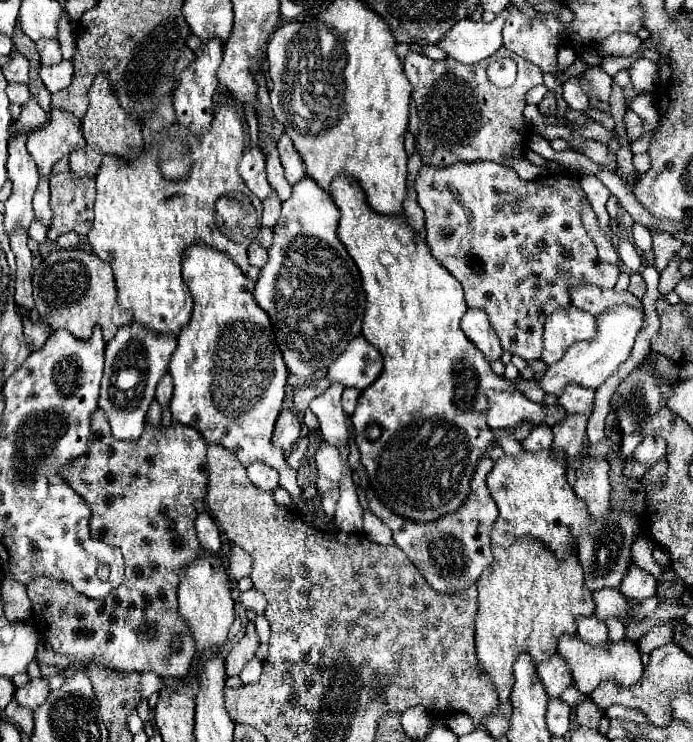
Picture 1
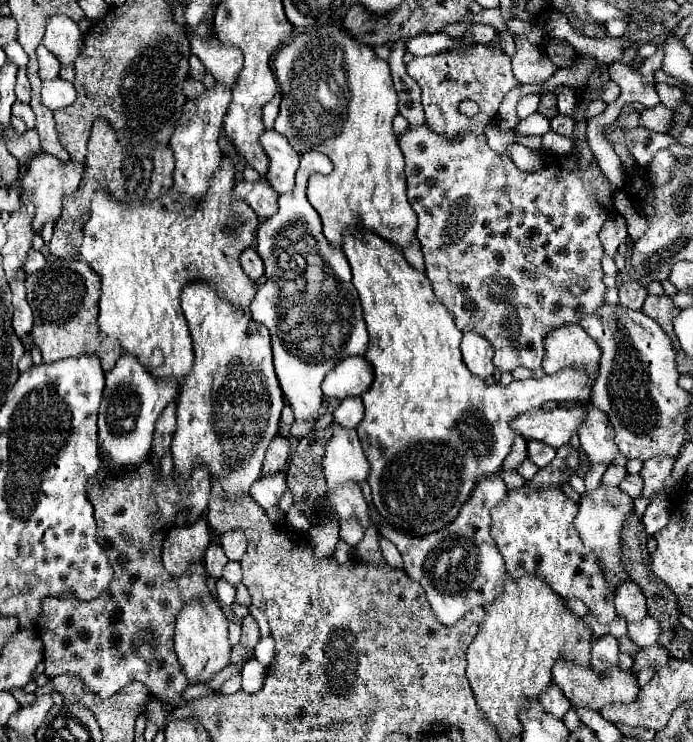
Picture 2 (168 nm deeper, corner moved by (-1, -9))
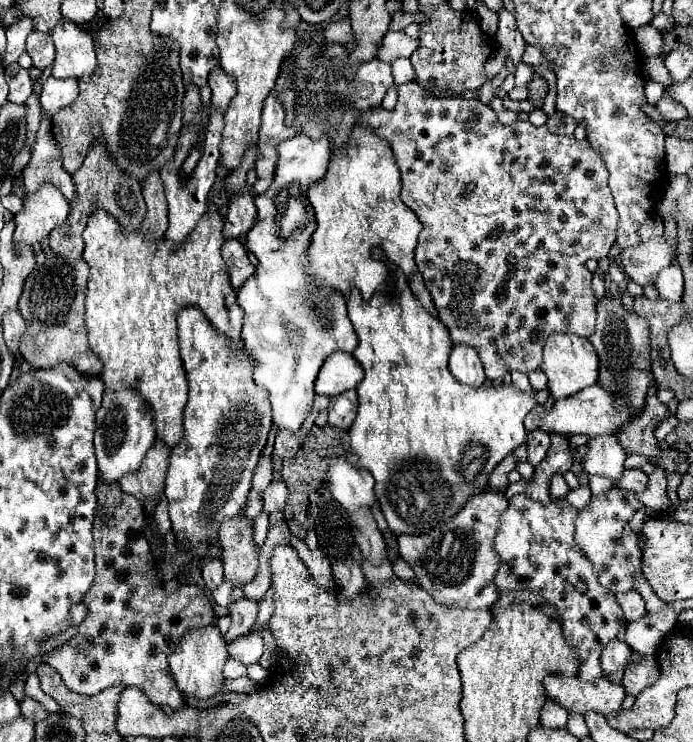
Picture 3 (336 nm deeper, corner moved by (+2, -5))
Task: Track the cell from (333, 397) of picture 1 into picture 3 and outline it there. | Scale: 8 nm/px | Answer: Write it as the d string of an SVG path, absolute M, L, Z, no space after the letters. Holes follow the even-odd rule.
M345 453L329 463L329 489L345 511L355 511L359 507L371 509L377 503L373 485L373 475L363 467L355 467Z

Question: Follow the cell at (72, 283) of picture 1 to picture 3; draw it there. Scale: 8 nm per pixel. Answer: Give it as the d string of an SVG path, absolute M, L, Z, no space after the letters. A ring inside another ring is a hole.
M53 255L53 257L47 257L43 265L37 265L31 271L31 277L25 279L23 295L19 299L19 311L27 321L27 331L21 337L19 351L33 365L33 369L49 369L49 367L55 367L57 363L69 363L85 375L99 375L101 373L103 361L87 345L87 329L85 329L87 275L89 275L89 267L83 259L71 261L71 259Z

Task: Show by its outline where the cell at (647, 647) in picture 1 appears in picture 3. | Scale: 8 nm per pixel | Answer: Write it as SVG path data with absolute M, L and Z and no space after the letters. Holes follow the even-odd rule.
M645 655L641 663L631 663L623 675L623 687L627 695L639 695L645 687L649 687L659 675L659 665L655 655Z

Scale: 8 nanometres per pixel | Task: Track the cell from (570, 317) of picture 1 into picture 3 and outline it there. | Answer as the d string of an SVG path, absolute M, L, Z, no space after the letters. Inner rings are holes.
M551 333L543 345L543 365L541 371L547 375L547 389L555 399L563 399L579 393L585 387L597 383L599 359L587 337L577 337L575 333Z

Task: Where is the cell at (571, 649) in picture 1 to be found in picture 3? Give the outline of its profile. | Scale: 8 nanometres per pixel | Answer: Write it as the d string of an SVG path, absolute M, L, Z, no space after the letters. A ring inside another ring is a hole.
M547 675L543 679L545 693L551 699L557 699L561 707L565 707L569 713L581 713L597 711L601 715L617 713L623 699L625 689L621 685L615 685L609 681L609 677L599 677L595 681L583 681L577 675Z

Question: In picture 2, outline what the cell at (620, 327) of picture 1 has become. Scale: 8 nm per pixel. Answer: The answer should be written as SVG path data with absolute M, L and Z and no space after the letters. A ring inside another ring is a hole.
M364 231L364 239L344 235L342 251L352 267L352 283L360 295L362 315L368 325L370 345L364 359L374 369L372 387L362 393L366 407L364 419L356 433L362 441L366 459L372 465L368 483L372 487L372 501L378 513L400 531L408 535L426 535L450 525L460 511L460 505L470 497L474 485L498 473L502 461L510 453L510 447L518 433L510 427L510 421L534 407L542 407L546 401L590 401L594 381L582 373L582 369L570 367L542 379L512 381L506 387L499 383L486 385L474 377L460 355L462 331L456 329L452 315L434 295L430 281L424 273L410 267L394 245L380 239L376 233Z

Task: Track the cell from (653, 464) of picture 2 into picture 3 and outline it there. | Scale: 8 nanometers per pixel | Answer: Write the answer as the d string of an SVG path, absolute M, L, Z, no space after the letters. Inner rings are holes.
M655 465L653 473L649 473L647 489L645 489L643 493L639 493L637 499L639 499L645 507L651 507L651 509L657 509L657 511L663 511L663 509L667 507L669 499L667 499L667 477L665 477L665 467Z

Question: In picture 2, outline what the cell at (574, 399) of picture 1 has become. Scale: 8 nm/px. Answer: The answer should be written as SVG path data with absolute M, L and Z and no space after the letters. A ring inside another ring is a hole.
M590 403L586 405L586 417L584 425L578 431L578 437L590 463L612 465L620 453L614 443L614 427L610 425L606 413Z

